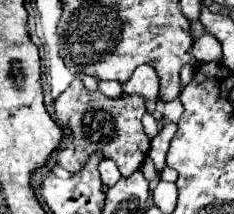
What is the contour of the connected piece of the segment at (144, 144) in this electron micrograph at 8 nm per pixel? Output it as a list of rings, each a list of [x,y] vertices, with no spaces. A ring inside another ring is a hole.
[[[75,78],[55,100],[55,118],[65,130],[69,130],[65,148],[59,150],[59,166],[67,172],[79,172],[93,152],[101,152],[103,158],[111,158],[117,164],[123,178],[131,176],[141,168],[151,144],[141,124],[145,112],[145,100],[141,100],[141,96],[125,94],[121,98],[109,98],[101,92],[89,92],[81,78]]]

